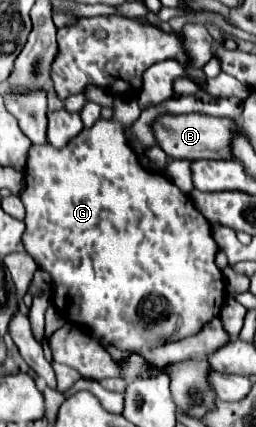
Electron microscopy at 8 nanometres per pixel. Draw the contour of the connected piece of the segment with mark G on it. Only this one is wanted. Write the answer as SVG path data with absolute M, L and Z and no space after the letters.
M113 98L113 118L105 120L99 118L95 126L83 128L81 134L77 134L67 146L55 148L51 144L43 146L31 146L29 156L27 156L27 168L25 168L25 188L21 192L21 200L25 204L25 232L23 232L23 246L25 252L35 260L37 268L45 270L51 280L53 280L53 304L61 312L61 316L77 326L87 328L95 338L113 344L119 350L127 348L141 348L145 346L147 340L153 340L153 336L159 342L177 342L183 338L189 338L191 334L197 334L211 318L219 318L219 312L225 304L225 282L223 282L223 272L215 264L217 256L217 242L213 240L211 234L211 224L199 210L195 210L191 198L183 194L167 176L159 172L151 172L141 166L137 160L133 148L127 144L125 130L139 118L141 108L137 100L127 100L127 98Z

